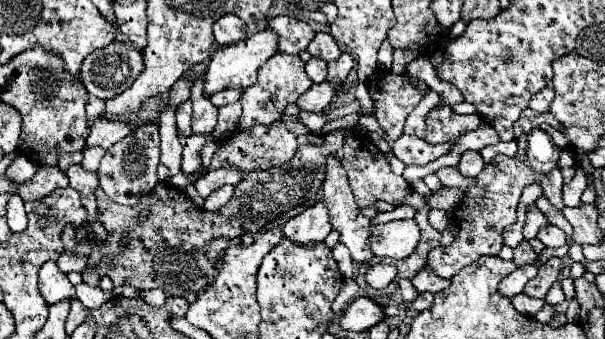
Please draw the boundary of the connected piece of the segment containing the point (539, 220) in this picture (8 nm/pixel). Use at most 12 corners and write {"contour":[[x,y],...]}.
{"contour":[[530,206],[526,210],[524,238],[536,238],[538,230],[548,226],[546,216]]}

